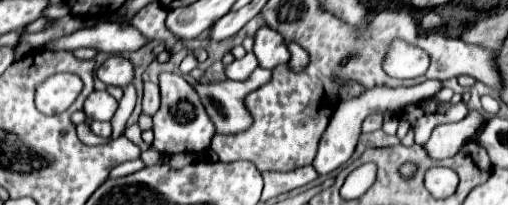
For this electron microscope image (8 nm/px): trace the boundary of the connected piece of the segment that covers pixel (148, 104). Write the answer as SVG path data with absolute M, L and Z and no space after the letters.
M145 83L145 95L143 95L143 113L155 115L159 109L159 89L155 83Z

